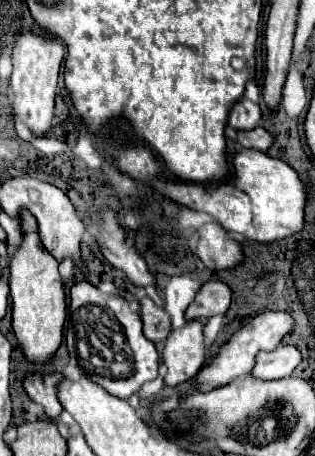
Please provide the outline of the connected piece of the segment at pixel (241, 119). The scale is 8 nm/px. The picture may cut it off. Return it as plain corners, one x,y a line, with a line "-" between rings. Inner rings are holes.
244,97
232,107
232,113
228,117
228,125
234,131
248,131
252,127
258,127
260,119
262,119
260,107
256,103
252,103
248,97

